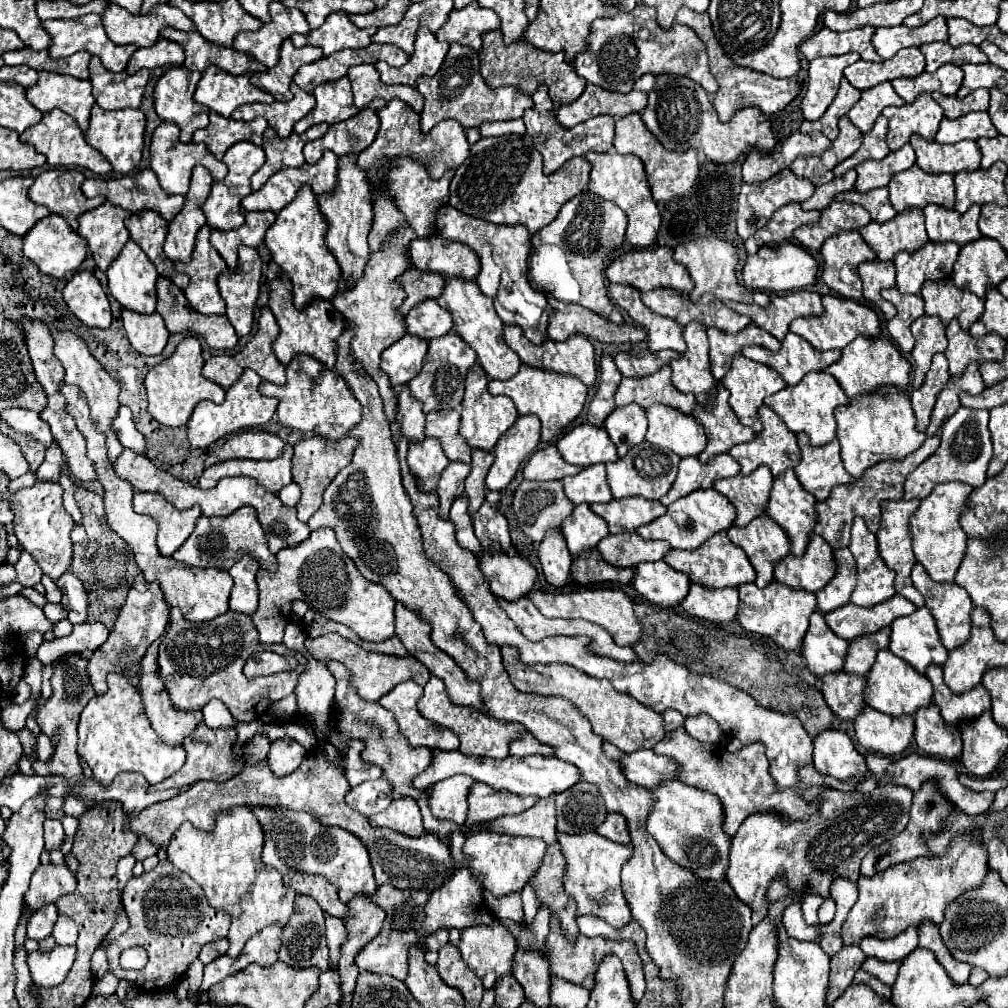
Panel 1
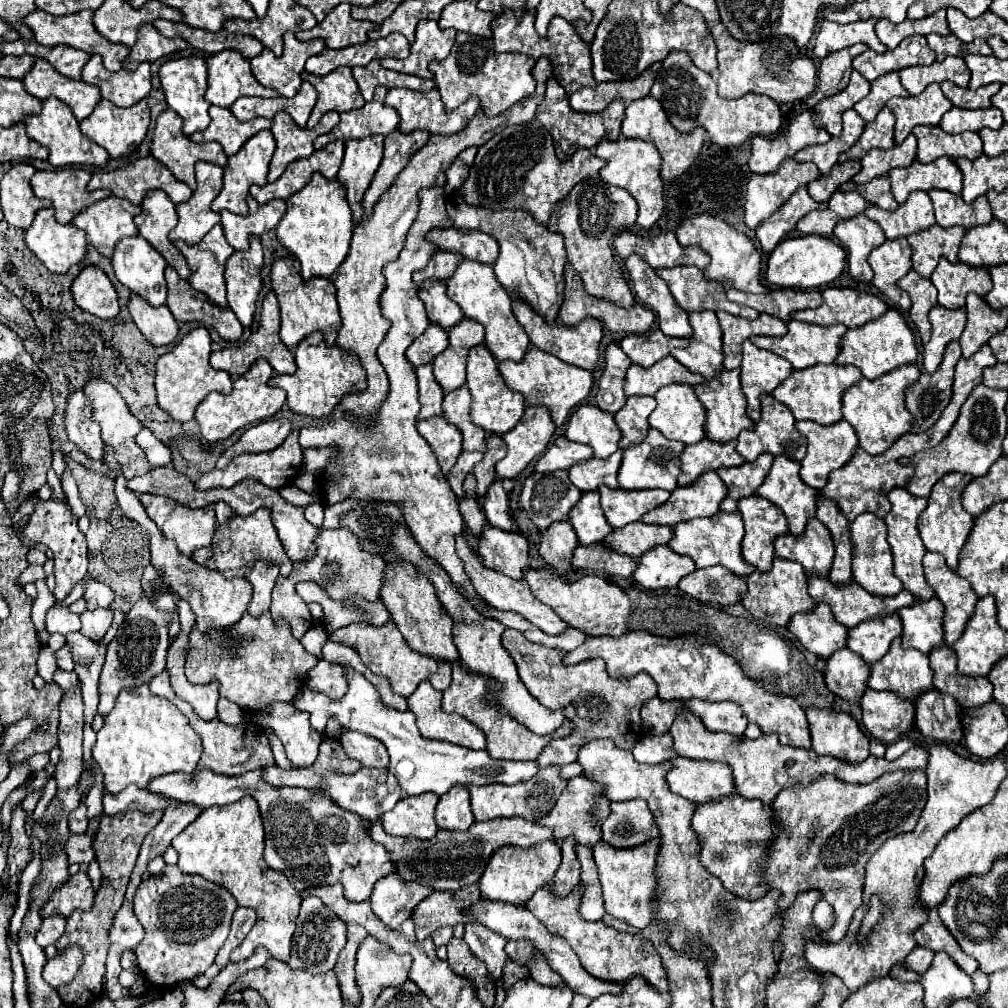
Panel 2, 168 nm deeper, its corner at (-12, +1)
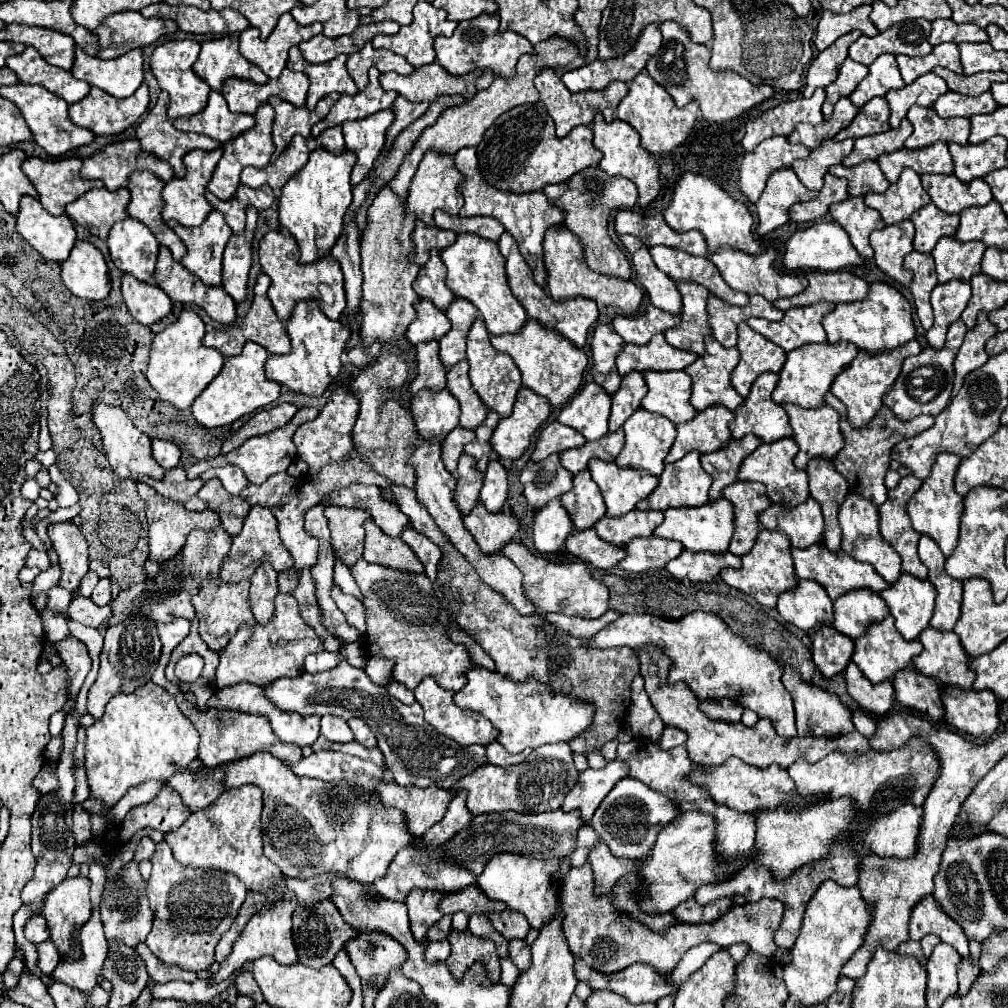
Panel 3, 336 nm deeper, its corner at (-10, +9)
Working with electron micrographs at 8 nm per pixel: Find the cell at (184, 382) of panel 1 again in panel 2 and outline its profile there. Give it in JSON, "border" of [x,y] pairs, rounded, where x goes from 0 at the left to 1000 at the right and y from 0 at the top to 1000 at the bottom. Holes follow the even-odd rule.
{"border":[[[197,324],[197,326],[191,326],[189,330],[186,330],[172,348],[164,350],[156,358],[154,386],[156,386],[158,404],[162,408],[166,408],[178,420],[189,418],[193,414],[195,402],[209,388],[215,388],[215,390],[221,390],[221,392],[227,392],[227,388],[229,388],[229,382],[231,382],[229,372],[223,370],[223,368],[213,368],[207,362],[207,354],[209,354],[207,330],[205,330],[203,324]]]}

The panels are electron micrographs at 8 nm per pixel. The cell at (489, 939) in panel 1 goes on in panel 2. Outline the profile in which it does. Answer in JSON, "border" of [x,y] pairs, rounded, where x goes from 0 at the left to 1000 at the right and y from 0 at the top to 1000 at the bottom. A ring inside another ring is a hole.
{"border":[[[463,916],[461,918],[461,928],[459,928],[461,936],[465,938],[467,945],[477,951],[483,957],[485,963],[485,971],[495,973],[497,971],[497,963],[499,957],[503,955],[503,945],[501,945],[501,938],[505,932],[501,932],[499,928],[493,928],[489,924],[485,924],[483,920],[479,920],[477,916]]]}

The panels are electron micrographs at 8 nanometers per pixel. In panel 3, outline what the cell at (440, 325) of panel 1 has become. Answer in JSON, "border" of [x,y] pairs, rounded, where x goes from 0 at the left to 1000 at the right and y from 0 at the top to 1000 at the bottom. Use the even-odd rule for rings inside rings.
{"border":[[[426,249],[426,259],[418,265],[410,281],[412,291],[416,295],[428,297],[432,305],[436,305],[438,309],[441,309],[447,297],[451,295],[447,287],[441,285],[441,275],[443,275],[443,267],[439,265],[439,259],[436,257],[436,249]]]}

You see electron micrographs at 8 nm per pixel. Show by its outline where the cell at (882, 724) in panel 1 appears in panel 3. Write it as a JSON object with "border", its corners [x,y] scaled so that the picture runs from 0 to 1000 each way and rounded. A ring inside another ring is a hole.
{"border":[[[842,658],[838,664],[840,688],[866,711],[876,711],[886,701],[886,680],[884,676],[864,678],[856,672],[848,658]]]}

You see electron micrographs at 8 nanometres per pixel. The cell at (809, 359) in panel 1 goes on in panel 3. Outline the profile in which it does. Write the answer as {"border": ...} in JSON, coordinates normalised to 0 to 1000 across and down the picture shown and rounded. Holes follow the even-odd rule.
{"border":[[[813,299],[801,305],[787,305],[779,309],[779,314],[775,318],[761,318],[753,314],[741,316],[741,322],[773,342],[779,348],[791,346],[801,340],[818,340],[820,332],[814,324],[816,313],[826,309],[826,301]]]}

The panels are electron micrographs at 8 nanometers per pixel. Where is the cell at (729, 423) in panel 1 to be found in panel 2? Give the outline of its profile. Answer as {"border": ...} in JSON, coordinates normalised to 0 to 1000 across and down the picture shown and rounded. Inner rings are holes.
{"border":[[[717,366],[713,370],[711,376],[707,378],[699,378],[697,382],[689,384],[689,392],[691,396],[697,400],[699,408],[701,408],[701,420],[699,420],[699,430],[705,438],[709,439],[723,439],[727,436],[731,436],[731,432],[737,426],[747,426],[747,418],[739,412],[739,392],[733,384],[733,366],[721,368]]]}

